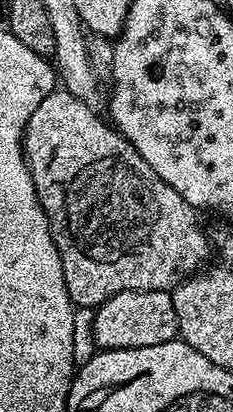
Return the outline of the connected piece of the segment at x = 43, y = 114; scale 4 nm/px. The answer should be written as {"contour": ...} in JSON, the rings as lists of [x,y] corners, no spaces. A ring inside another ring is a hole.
{"contour":[[[54,89],[43,101],[39,101],[39,109],[31,113],[31,121],[25,126],[23,136],[23,150],[35,185],[37,200],[40,201],[43,213],[47,217],[49,232],[63,261],[63,281],[67,281],[67,293],[74,308],[77,309],[82,307],[96,309],[111,297],[115,297],[115,293],[124,291],[169,291],[177,284],[184,283],[186,279],[198,274],[206,266],[205,258],[208,257],[209,251],[211,252],[210,236],[208,234],[205,236],[201,232],[201,227],[197,224],[199,215],[194,207],[183,201],[183,197],[179,197],[179,193],[175,193],[175,189],[171,189],[171,185],[167,185],[167,181],[163,181],[159,173],[155,173],[155,169],[151,169],[151,165],[147,165],[147,161],[139,157],[139,153],[121,136],[121,132],[104,118],[101,120],[97,113],[94,108],[79,101],[79,97],[75,97],[70,91]]]}

